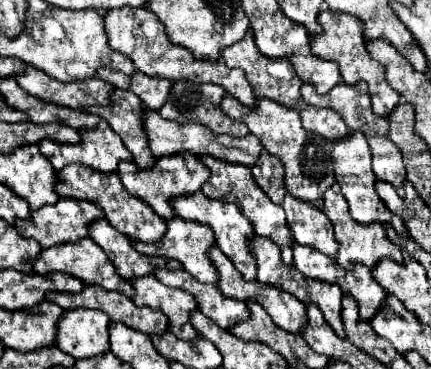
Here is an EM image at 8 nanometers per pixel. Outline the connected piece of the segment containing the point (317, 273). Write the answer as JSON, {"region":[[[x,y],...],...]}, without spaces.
{"region":[[[294,245],[294,267],[308,279],[318,279],[318,281],[344,281],[348,277],[346,269],[340,269],[330,257],[324,257],[322,253],[316,253],[316,249],[308,249],[304,245]]]}

